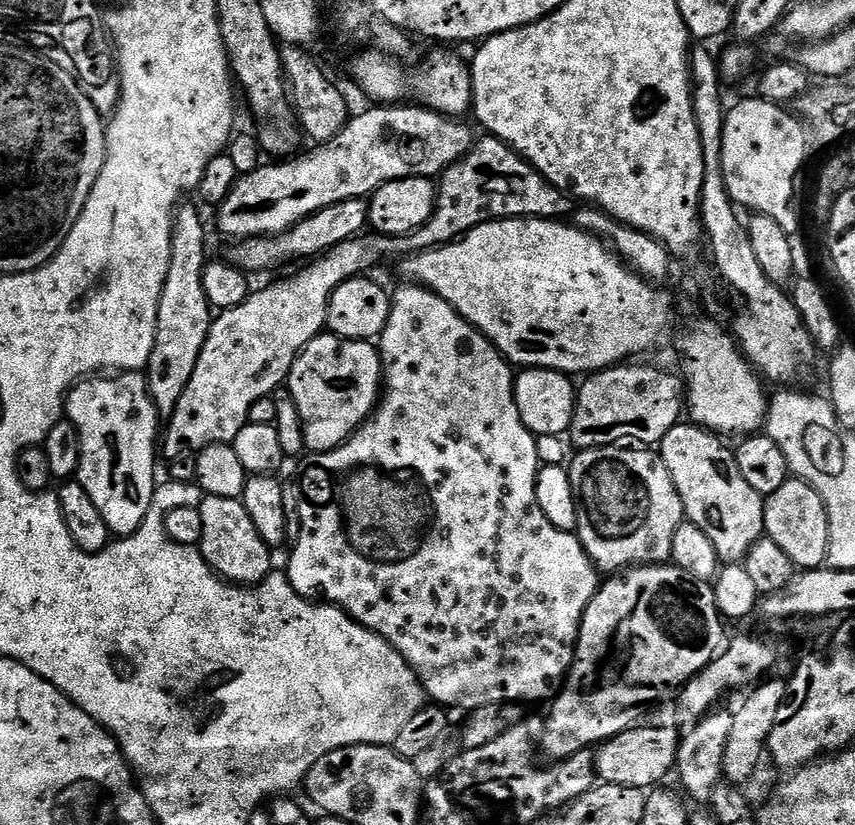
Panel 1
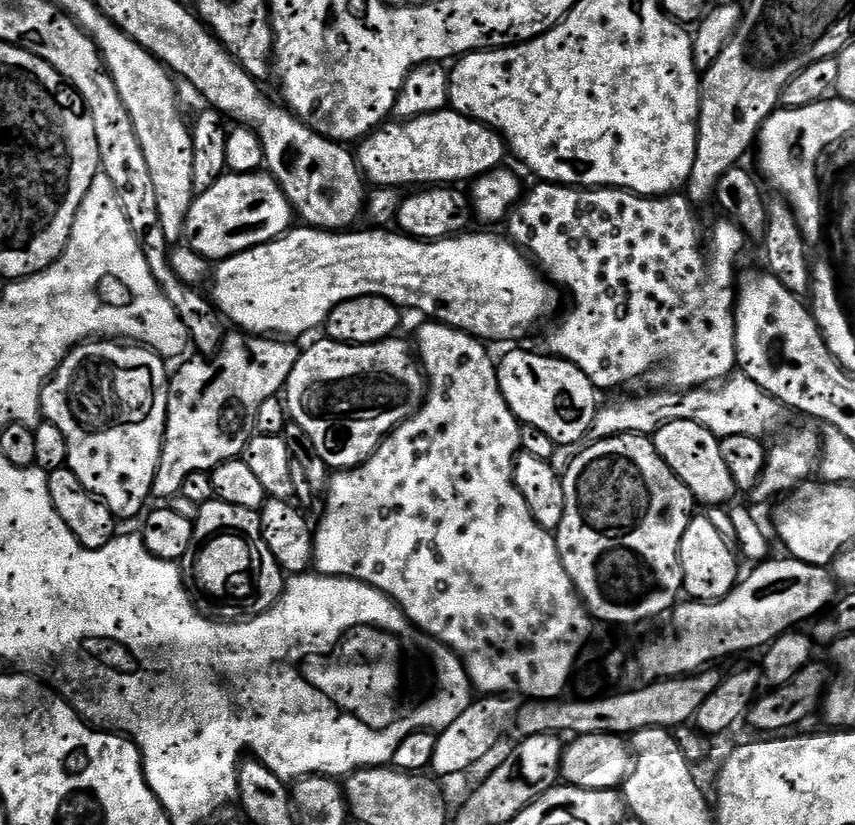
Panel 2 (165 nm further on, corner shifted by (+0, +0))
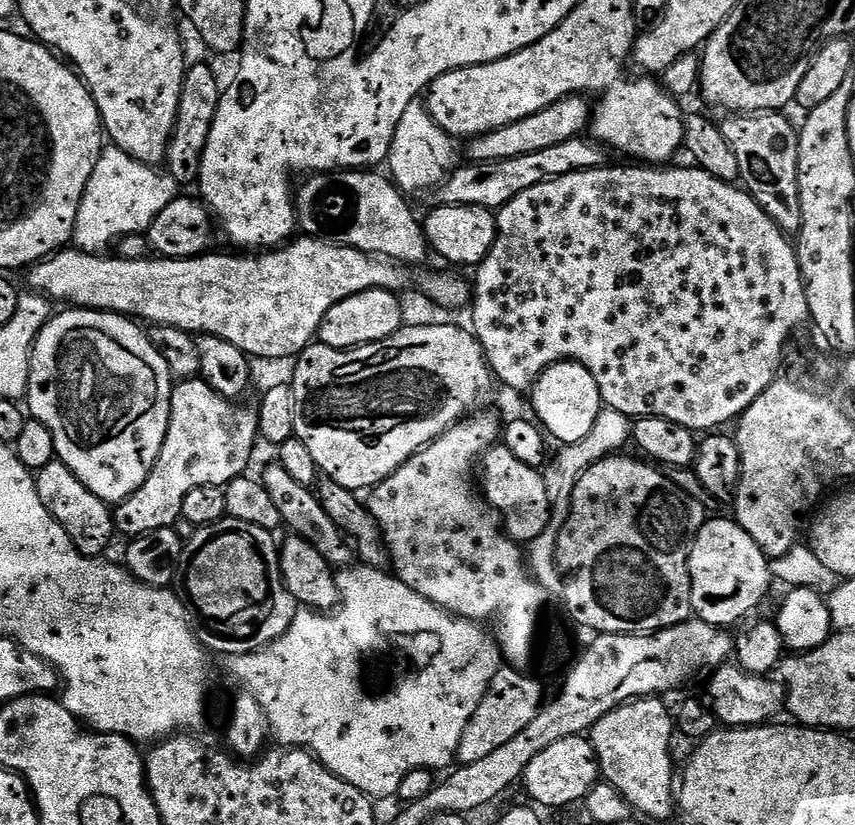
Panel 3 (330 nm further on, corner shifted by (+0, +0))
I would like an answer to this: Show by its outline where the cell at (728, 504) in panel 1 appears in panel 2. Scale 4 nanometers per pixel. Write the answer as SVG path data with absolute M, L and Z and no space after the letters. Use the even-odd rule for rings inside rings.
M681 420L670 422L662 425L655 432L654 439L658 454L664 459L666 466L670 466L670 470L674 470L676 477L692 491L693 497L699 503L701 500L704 506L724 506L737 495L734 480L730 478L730 470L727 469L726 461L722 458L721 437L710 434L710 430L706 430L706 426L698 426L698 422L682 422Z

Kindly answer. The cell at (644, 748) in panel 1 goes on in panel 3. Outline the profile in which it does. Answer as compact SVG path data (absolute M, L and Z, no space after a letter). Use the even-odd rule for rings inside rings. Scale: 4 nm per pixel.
M571 736L554 742L554 746L546 746L546 750L542 750L542 754L538 754L538 758L534 758L534 762L530 762L524 771L522 784L528 787L529 794L537 800L535 803L541 809L564 808L575 800L583 801L588 791L597 784L600 775L600 764L596 760L591 739Z

